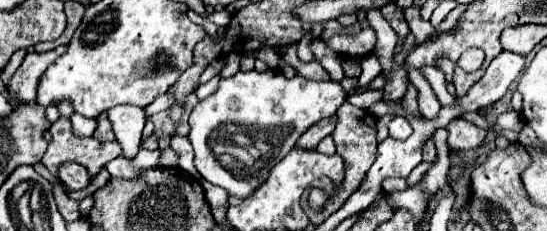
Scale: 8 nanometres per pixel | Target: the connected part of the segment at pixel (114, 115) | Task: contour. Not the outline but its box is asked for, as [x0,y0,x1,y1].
[105,105,145,157]

